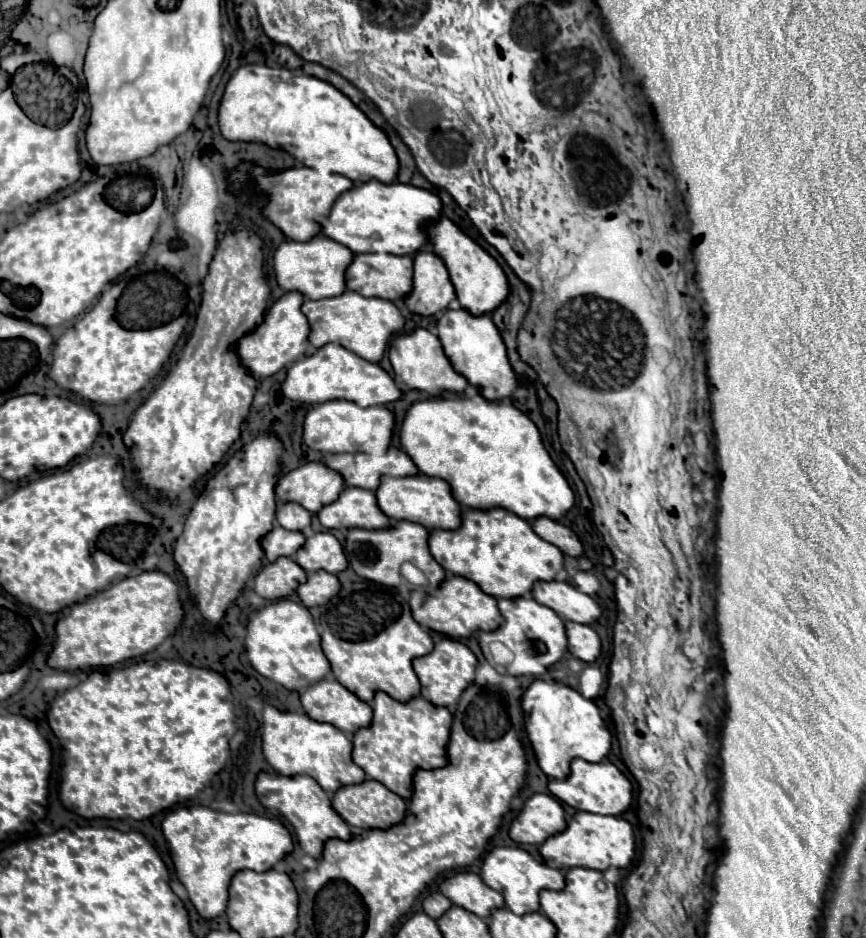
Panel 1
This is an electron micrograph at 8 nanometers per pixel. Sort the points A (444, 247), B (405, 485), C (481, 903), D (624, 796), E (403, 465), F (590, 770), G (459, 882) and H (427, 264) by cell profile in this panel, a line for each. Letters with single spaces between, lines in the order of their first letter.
A
B
C G
D F
E
H

